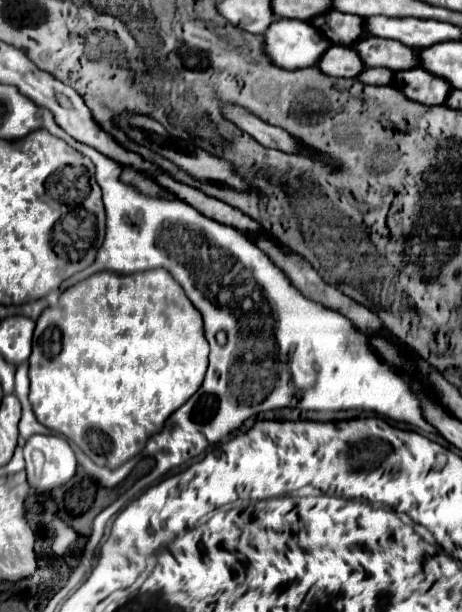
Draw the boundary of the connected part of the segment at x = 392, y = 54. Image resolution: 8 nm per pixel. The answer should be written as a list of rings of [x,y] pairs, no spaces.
[[[368,36],[368,38],[362,38],[360,42],[356,42],[352,48],[360,54],[362,62],[368,68],[382,66],[382,68],[388,68],[392,72],[420,68],[418,50],[404,46],[402,42],[396,42],[396,40]]]

